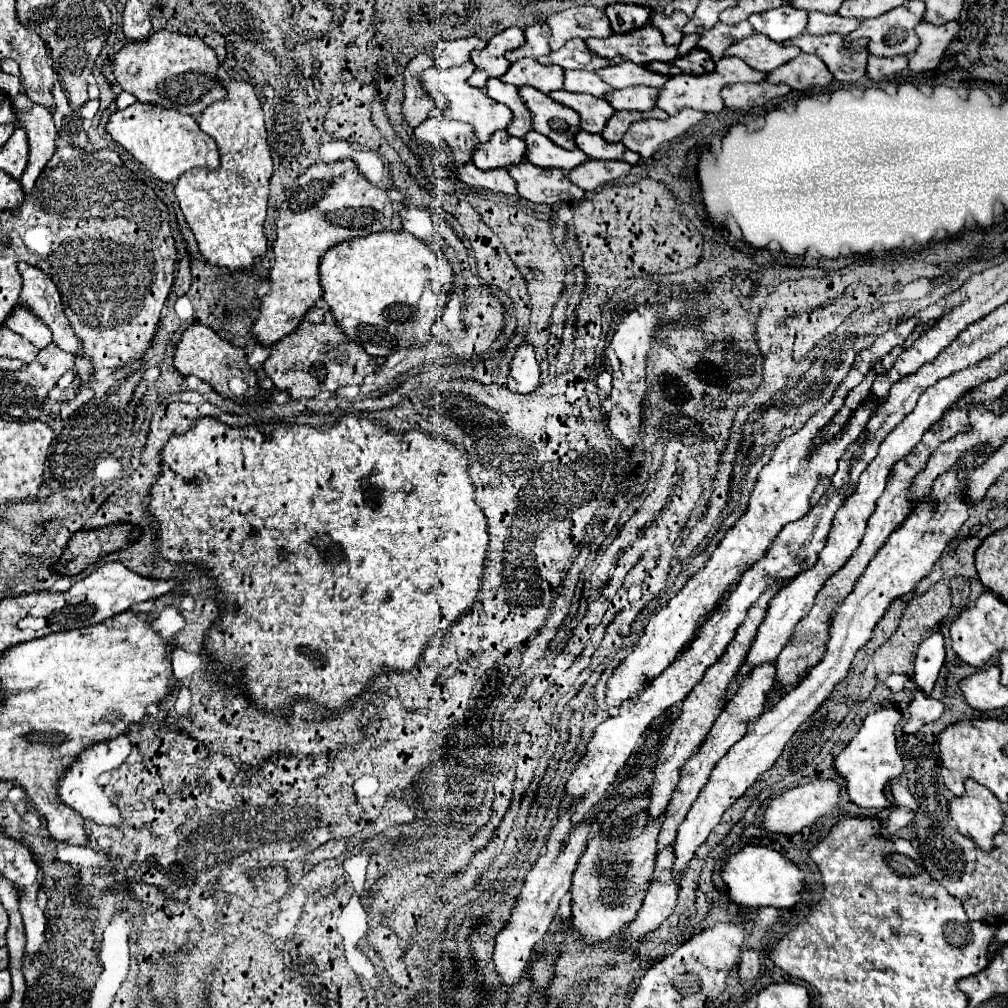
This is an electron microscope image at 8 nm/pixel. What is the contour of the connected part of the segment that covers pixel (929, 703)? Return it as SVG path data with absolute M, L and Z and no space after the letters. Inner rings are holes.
M917 692L909 706L907 706L907 712L909 712L909 720L907 724L903 726L903 732L909 734L909 732L917 732L923 724L931 724L935 722L941 714L943 714L943 704L939 700L933 700L933 698L927 698L923 696L921 692Z

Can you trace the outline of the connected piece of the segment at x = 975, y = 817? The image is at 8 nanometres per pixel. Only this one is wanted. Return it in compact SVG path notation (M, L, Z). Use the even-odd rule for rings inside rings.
M975 780L965 782L963 796L949 800L949 816L957 830L985 852L993 848L993 836L1003 826L1001 802Z

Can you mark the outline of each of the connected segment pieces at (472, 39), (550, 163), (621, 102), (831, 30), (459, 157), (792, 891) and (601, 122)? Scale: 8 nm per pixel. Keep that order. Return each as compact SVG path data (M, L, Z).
M469 36L469 38L461 38L461 40L451 40L451 42L441 42L435 48L435 64L437 68L453 68L453 66L461 66L465 62L471 60L471 52L473 50L481 50L485 48L485 42L479 40L477 36Z
M531 130L525 134L525 160L529 160L535 166L541 168L559 168L559 170L571 170L577 164L589 160L581 150L563 150L557 148L553 142L549 142L547 136L541 136L539 132Z
M633 86L633 88L623 88L623 90L611 90L609 96L603 96L615 110L651 110L655 106L659 90L651 86Z
M809 12L807 20L807 34L813 36L823 36L823 34L841 34L847 36L851 34L859 22L855 18L841 18L837 14L821 14L821 12Z
M427 118L423 124L419 124L413 130L413 136L421 142L435 144L435 136L443 138L445 144L451 148L455 166L463 166L471 162L471 152L475 148L473 140L473 128L465 122L447 120L447 118Z
M743 846L741 850L729 854L721 868L721 880L725 884L727 896L737 906L747 908L791 908L801 900L801 892L805 890L805 872L791 864L783 854L763 848L763 846Z
M557 90L557 92L549 92L549 98L575 110L581 118L581 128L593 134L601 134L607 120L615 112L609 104L605 104L603 98L597 98L591 94L573 94L567 90Z

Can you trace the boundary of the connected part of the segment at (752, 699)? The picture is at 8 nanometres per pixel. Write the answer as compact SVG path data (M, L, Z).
M761 664L761 668L753 668L753 674L749 674L749 680L745 680L745 684L741 684L741 688L737 690L737 696L733 696L733 700L729 700L729 704L725 706L721 716L715 720L713 728L709 730L709 736L701 742L701 748L681 766L681 782L673 790L673 800L669 800L669 808L665 808L665 812L663 812L665 822L661 824L661 832L659 832L659 840L657 840L657 852L661 848L673 844L679 824L685 820L685 816L687 816L691 804L695 802L695 798L699 796L701 788L707 784L709 774L715 768L717 760L721 760L725 756L725 752L729 752L729 748L737 740L741 740L741 736L745 736L747 724L757 720L757 716L761 716L767 692L773 686L773 682L775 682L775 664Z

